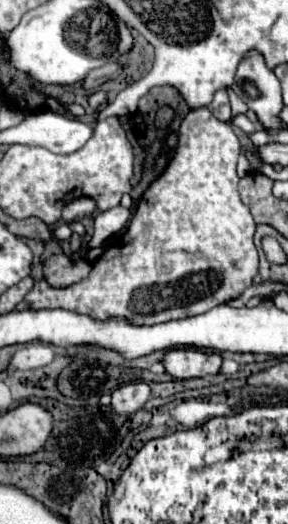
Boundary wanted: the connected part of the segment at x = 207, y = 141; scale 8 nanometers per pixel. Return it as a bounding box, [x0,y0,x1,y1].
[17,109,259,323]

